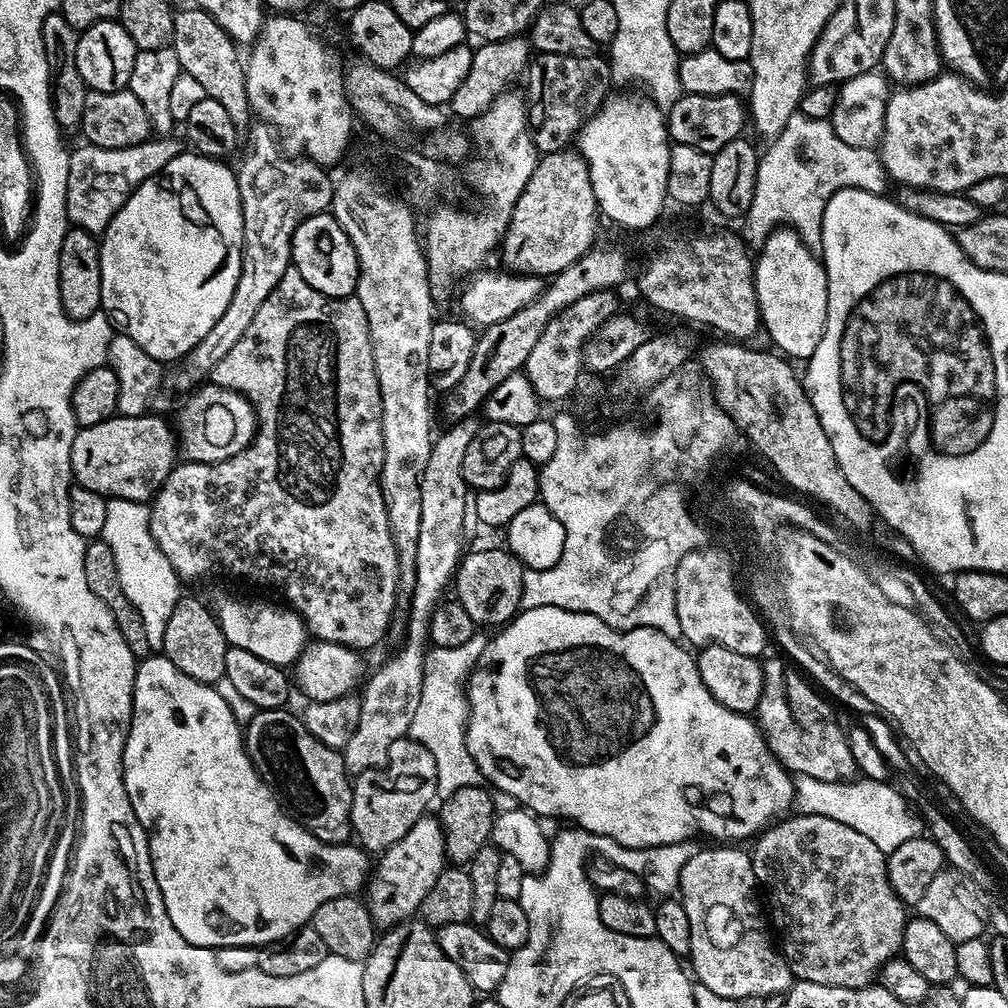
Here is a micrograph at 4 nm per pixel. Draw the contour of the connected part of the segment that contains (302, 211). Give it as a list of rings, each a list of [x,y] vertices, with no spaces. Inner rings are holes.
[[[257,125],[249,129],[246,152],[240,168],[236,170],[239,196],[242,198],[243,244],[242,266],[234,295],[213,329],[184,357],[180,366],[184,368],[163,377],[162,388],[165,393],[189,393],[211,375],[214,366],[226,358],[227,351],[242,338],[254,320],[254,315],[258,314],[259,307],[285,276],[288,267],[291,267],[294,230],[306,218],[331,207],[335,188],[333,177],[329,176],[331,173],[307,157],[293,157],[284,153],[281,147],[275,147],[271,141],[273,131],[267,125]]]

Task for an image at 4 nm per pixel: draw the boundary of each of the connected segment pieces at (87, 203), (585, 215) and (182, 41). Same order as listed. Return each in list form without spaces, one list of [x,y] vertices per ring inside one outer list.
[[[175,135],[153,137],[144,140],[134,146],[120,148],[94,147],[89,144],[82,144],[80,148],[72,148],[67,164],[70,166],[70,174],[66,182],[66,214],[68,223],[73,228],[81,228],[93,234],[102,234],[108,228],[108,224],[126,206],[130,194],[142,186],[150,178],[154,178],[174,158],[178,158],[186,150],[185,141]]]
[[[569,146],[557,152],[543,153],[534,166],[534,174],[526,182],[518,202],[512,208],[512,217],[504,231],[502,253],[507,267],[516,274],[527,274],[541,278],[556,276],[566,266],[578,262],[597,243],[596,223],[602,217],[596,207],[594,186],[590,186],[590,170],[575,147]]]
[[[190,6],[175,13],[173,18],[173,36],[170,47],[178,54],[180,71],[191,74],[202,86],[205,97],[220,102],[230,114],[233,126],[238,130],[249,127],[248,95],[244,77],[245,61],[241,49],[235,40],[228,36],[226,30],[202,8]]]

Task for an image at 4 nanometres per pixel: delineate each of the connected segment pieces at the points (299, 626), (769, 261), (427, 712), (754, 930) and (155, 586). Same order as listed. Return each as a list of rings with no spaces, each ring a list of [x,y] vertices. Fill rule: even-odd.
[[[220,596],[214,603],[214,611],[231,647],[250,650],[250,654],[258,654],[258,658],[266,658],[271,664],[292,666],[304,645],[309,643],[310,633],[296,611],[280,604],[272,600],[251,600],[248,596]]]
[[[781,226],[766,238],[754,260],[763,331],[768,331],[769,338],[777,344],[775,347],[793,361],[810,359],[814,350],[818,350],[818,342],[822,342],[822,330],[826,330],[828,279],[823,263],[812,256],[813,249],[806,247],[796,232]]]
[[[477,634],[470,638],[470,642],[462,646],[450,646],[449,648],[429,647],[424,653],[424,673],[422,674],[422,694],[418,698],[418,706],[414,709],[412,721],[408,727],[408,736],[417,740],[434,758],[436,767],[436,791],[441,797],[454,794],[466,786],[477,786],[482,777],[477,764],[472,757],[472,749],[466,746],[466,726],[468,725],[469,693],[466,685],[469,683],[473,668],[481,661],[482,650],[486,643],[485,637]]]
[[[701,847],[694,854],[694,858],[690,858],[690,862],[686,862],[686,866],[679,869],[678,899],[680,905],[686,910],[687,920],[690,921],[688,956],[690,961],[692,960],[691,975],[695,977],[698,984],[700,979],[700,984],[706,991],[713,992],[724,1000],[758,999],[759,1001],[770,996],[783,996],[792,987],[794,977],[790,966],[784,961],[783,955],[778,951],[770,935],[770,924],[758,899],[758,885],[752,869],[752,857],[745,849],[743,852],[740,848],[712,847],[716,848]]]
[[[109,499],[102,539],[114,554],[114,562],[118,566],[118,582],[122,582],[126,598],[130,598],[138,614],[142,614],[142,622],[146,622],[149,649],[160,650],[164,646],[166,622],[182,595],[182,581],[174,566],[170,566],[170,558],[166,558],[158,542],[154,542],[148,521],[149,511],[147,503]]]

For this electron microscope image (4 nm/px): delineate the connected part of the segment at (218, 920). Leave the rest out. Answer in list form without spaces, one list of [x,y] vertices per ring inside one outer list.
[[[163,658],[152,659],[141,659],[136,666],[132,695],[132,725],[124,747],[124,785],[134,814],[148,835],[148,853],[152,859],[154,878],[158,882],[158,890],[162,890],[162,902],[166,902],[166,914],[170,914],[174,930],[178,930],[178,934],[182,934],[186,942],[213,950],[226,946],[259,946],[274,942],[278,938],[286,938],[292,932],[305,927],[311,921],[314,910],[322,906],[322,902],[330,902],[330,898],[357,895],[368,883],[369,853],[352,842],[327,844],[314,838],[310,830],[303,828],[289,815],[276,793],[258,774],[252,759],[248,756],[248,749],[244,746],[242,727],[234,720],[234,715],[230,712],[225,699],[218,694],[216,687],[182,674],[182,670],[174,666],[174,662]]]

